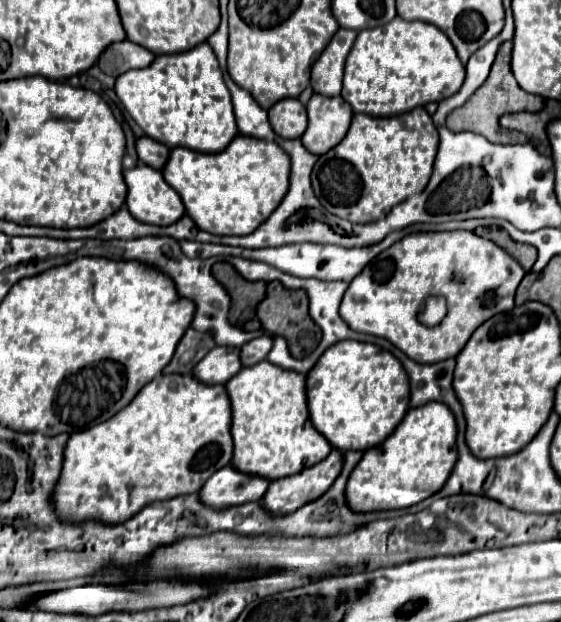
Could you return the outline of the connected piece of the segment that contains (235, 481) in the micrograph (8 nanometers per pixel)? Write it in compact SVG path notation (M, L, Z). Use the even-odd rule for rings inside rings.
M226 466L208 478L200 488L200 502L212 510L224 510L228 506L238 506L244 502L260 502L268 488L268 480L260 476L250 476Z

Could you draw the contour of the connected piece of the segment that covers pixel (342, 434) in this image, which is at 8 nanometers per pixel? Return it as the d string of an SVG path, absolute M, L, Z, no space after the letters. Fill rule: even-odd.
M342 340L330 346L306 374L312 426L336 450L368 450L384 442L408 412L408 376L400 362L376 344Z

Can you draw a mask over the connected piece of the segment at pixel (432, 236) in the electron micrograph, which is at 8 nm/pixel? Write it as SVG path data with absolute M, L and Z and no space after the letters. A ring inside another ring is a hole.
M456 230L456 232L416 232L404 236L400 242L392 244L380 258L374 258L348 286L342 304L340 316L342 320L356 332L382 336L390 340L396 348L400 348L410 360L418 364L436 364L446 358L458 356L464 348L472 332L488 318L508 312L514 308L514 292L524 278L524 268L514 262L510 254L506 254L500 246L490 240L476 236L474 232ZM428 296L446 296L448 298L448 314L442 324L428 328L422 326L416 316L422 308L422 300Z

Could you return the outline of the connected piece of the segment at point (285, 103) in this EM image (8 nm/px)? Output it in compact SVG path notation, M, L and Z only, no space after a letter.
M286 98L276 102L276 106L268 110L268 116L274 132L282 138L300 138L308 124L306 108L296 98Z

